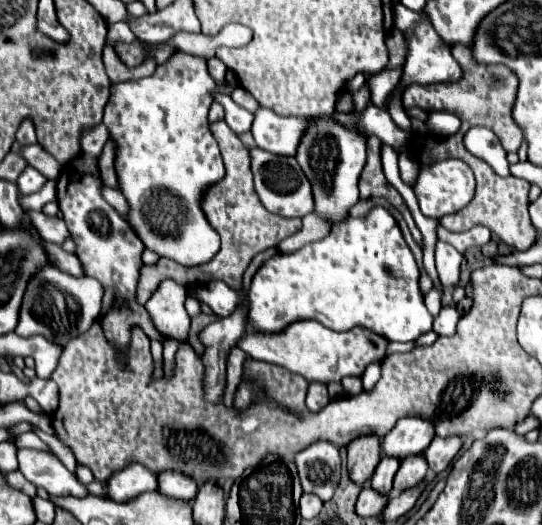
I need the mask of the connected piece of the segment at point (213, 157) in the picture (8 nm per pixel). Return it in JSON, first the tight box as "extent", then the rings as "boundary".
{"extent":[104,52,226,266],"boundary":[[[178,52],[170,62],[160,64],[152,76],[112,86],[110,100],[104,108],[104,126],[110,132],[110,140],[116,144],[114,168],[118,188],[128,200],[128,222],[148,250],[182,266],[206,264],[220,250],[220,236],[202,210],[202,196],[206,190],[226,176],[218,142],[212,136],[208,122],[214,90],[218,90],[218,86],[208,74],[206,58]]]}

